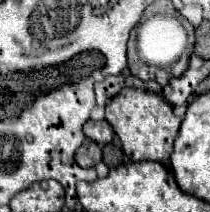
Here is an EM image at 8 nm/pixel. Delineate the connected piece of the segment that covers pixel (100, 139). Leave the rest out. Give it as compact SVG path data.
M87 120L83 124L83 132L97 144L107 144L113 140L113 128L107 124L107 120Z

